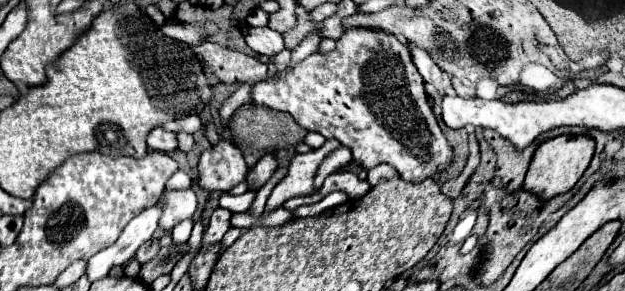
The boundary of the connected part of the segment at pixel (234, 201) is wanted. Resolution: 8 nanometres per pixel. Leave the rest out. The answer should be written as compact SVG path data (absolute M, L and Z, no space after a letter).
M247 191L243 195L231 195L231 193L223 193L219 199L219 205L223 209L229 209L231 213L241 213L241 211L249 211L249 207L253 205L257 197L257 191Z

